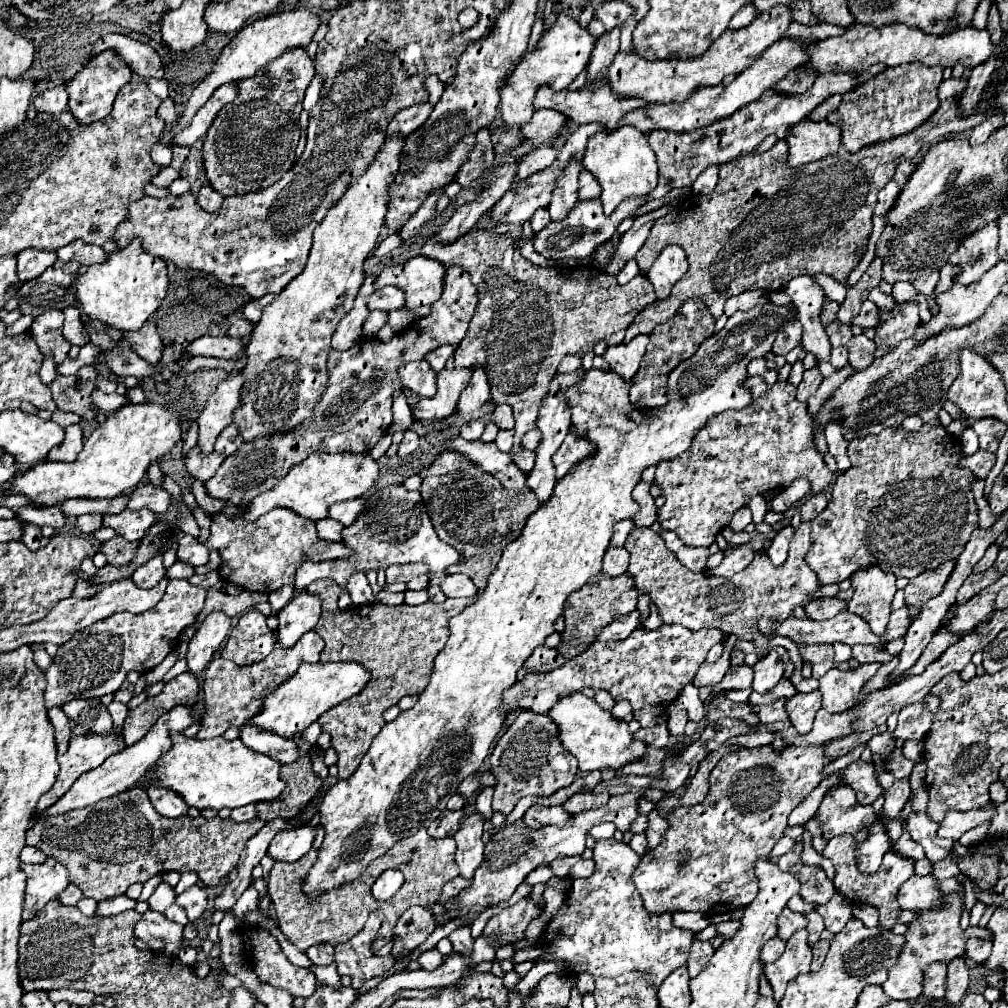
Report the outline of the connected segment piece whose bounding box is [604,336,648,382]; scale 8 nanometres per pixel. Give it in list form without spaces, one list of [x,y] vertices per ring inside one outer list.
[[[640,336],[628,344],[608,346],[604,352],[604,358],[610,364],[610,370],[614,370],[622,380],[628,382],[640,368],[642,356],[646,352],[646,342],[648,342],[648,336]]]

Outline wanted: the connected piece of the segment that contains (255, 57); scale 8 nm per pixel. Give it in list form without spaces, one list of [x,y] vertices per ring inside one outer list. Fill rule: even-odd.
[[[288,8],[288,10],[284,10],[284,12],[274,12],[274,14],[270,14],[270,16],[258,18],[258,20],[254,20],[252,24],[244,26],[244,28],[232,38],[232,42],[222,50],[222,56],[220,56],[218,62],[214,64],[212,72],[210,72],[210,74],[202,80],[202,84],[192,92],[192,96],[190,96],[190,100],[188,100],[188,104],[186,104],[184,114],[178,118],[176,128],[170,130],[170,132],[166,130],[166,132],[160,136],[160,142],[162,142],[162,144],[168,144],[170,150],[172,150],[172,164],[170,164],[170,166],[176,168],[176,170],[180,170],[182,164],[184,164],[184,160],[186,160],[186,156],[188,156],[188,148],[172,146],[174,134],[176,134],[178,130],[186,128],[186,126],[192,122],[196,110],[208,102],[208,98],[214,94],[214,90],[216,90],[218,86],[228,84],[228,82],[238,82],[238,80],[242,80],[242,78],[254,76],[258,68],[262,68],[266,62],[278,58],[278,54],[282,54],[282,50],[286,50],[286,48],[294,48],[294,46],[306,48],[306,46],[312,42],[314,32],[318,30],[318,26],[320,26],[320,16],[318,16],[318,12],[316,12],[316,10],[308,10],[308,8]]]

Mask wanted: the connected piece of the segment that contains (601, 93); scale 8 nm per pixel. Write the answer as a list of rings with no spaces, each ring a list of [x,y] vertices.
[[[604,84],[596,90],[562,90],[554,92],[548,86],[538,90],[536,108],[552,108],[566,114],[578,126],[582,124],[602,124],[606,130],[614,130],[622,120],[622,100],[614,98],[612,90]]]

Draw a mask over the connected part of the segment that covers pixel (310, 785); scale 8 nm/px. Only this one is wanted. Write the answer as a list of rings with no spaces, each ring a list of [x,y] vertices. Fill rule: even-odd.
[[[294,740],[298,744],[300,756],[292,764],[282,764],[280,778],[284,780],[286,788],[274,802],[258,802],[256,814],[258,818],[270,822],[274,818],[294,818],[300,814],[316,796],[322,786],[322,780],[314,776],[310,750],[312,746],[304,740]]]

